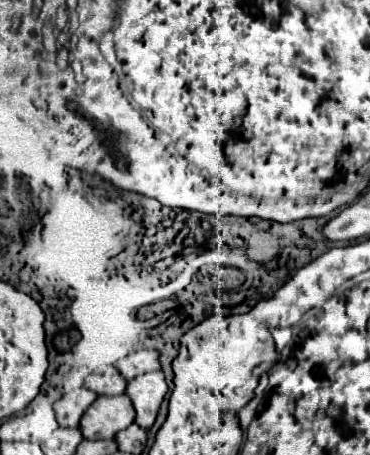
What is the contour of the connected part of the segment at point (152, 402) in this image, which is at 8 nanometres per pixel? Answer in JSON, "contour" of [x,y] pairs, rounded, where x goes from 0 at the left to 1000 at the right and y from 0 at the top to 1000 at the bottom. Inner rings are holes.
{"contour":[[[441,815],[392,820],[392,824],[376,824],[359,837],[349,837],[338,864],[359,881],[359,895],[365,895],[365,908],[370,908],[365,925],[381,938],[403,943],[419,930],[419,916],[430,908],[430,890],[441,886],[451,855],[457,851],[446,842]]]}

